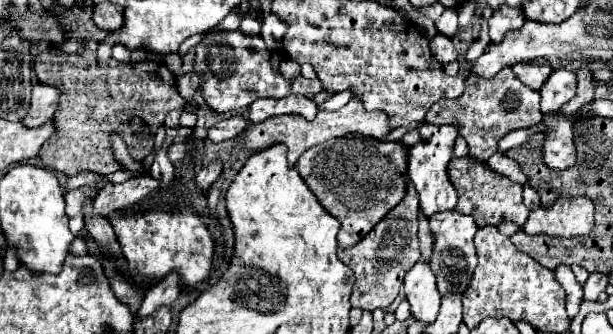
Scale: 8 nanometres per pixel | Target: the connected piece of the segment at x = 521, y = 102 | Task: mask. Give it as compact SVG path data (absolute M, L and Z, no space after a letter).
M503 67L497 75L489 79L479 75L467 75L463 95L457 99L443 99L435 103L431 111L427 111L425 121L433 125L459 125L461 137L465 137L471 151L469 157L475 161L487 161L497 151L497 141L505 133L537 125L543 119L539 101L539 91L531 91L527 85L515 79L511 67Z

